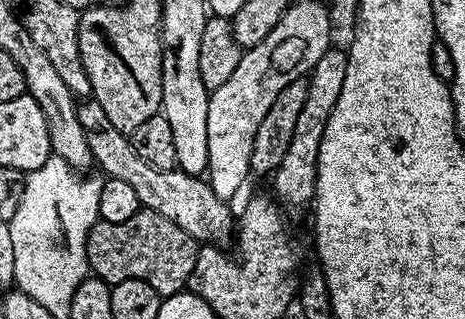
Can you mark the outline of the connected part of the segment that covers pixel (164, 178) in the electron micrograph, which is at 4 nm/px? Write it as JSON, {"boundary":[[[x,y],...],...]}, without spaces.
{"boundary":[[[92,98],[78,105],[77,119],[83,128],[96,169],[101,169],[105,178],[124,180],[126,184],[131,184],[144,209],[159,212],[159,216],[167,216],[171,224],[179,224],[179,228],[183,228],[183,232],[190,234],[199,244],[225,244],[221,242],[232,236],[233,214],[229,211],[230,203],[215,196],[204,177],[188,174],[179,168],[157,170],[147,164],[147,160],[135,152],[130,135],[119,132],[119,128],[107,120],[107,112],[103,112],[103,108],[99,108]]]}

